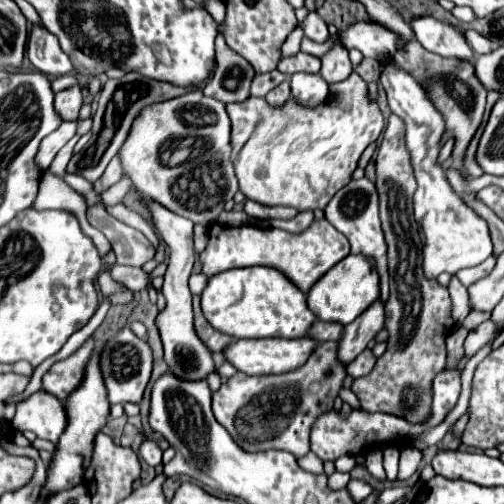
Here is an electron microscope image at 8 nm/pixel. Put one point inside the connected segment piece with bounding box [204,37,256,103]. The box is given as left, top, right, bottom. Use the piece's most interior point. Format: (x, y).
(233, 76)

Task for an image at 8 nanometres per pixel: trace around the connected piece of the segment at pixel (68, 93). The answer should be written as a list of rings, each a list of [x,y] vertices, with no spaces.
[[[74,85],[70,89],[58,91],[56,99],[54,99],[54,107],[56,113],[62,121],[76,121],[78,119],[78,111],[82,107],[82,91],[80,85]]]

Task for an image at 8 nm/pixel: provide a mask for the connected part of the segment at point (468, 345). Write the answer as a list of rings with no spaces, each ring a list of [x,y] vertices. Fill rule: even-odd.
[[[492,319],[484,321],[484,323],[480,323],[476,329],[472,329],[472,331],[468,333],[466,341],[464,341],[466,353],[464,353],[464,359],[462,359],[462,363],[460,363],[460,371],[464,369],[464,365],[468,363],[468,359],[470,359],[472,355],[476,355],[476,351],[482,349],[486,343],[494,341],[494,337],[496,337],[500,331],[502,331],[502,329],[500,329]]]

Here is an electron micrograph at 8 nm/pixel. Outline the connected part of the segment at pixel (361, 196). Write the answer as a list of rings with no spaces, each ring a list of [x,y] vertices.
[[[366,177],[358,181],[350,181],[346,187],[342,187],[332,201],[324,209],[326,219],[342,233],[352,245],[352,253],[360,253],[364,257],[374,259],[376,271],[380,275],[380,297],[388,297],[388,267],[386,267],[386,241],[384,233],[380,227],[380,217],[378,217],[378,193],[374,183],[370,183]]]

